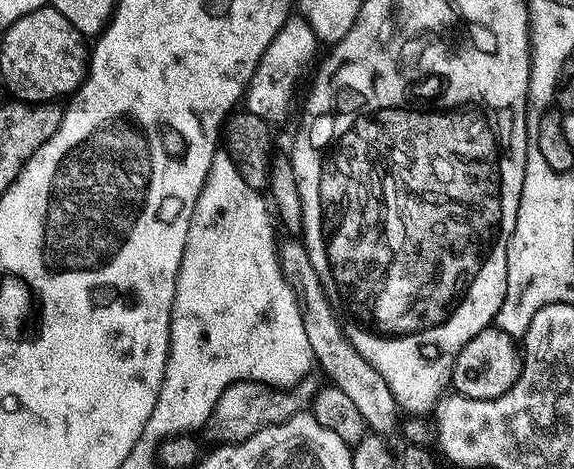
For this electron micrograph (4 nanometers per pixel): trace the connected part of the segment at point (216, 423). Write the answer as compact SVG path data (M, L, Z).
M317 373L305 374L294 386L269 386L266 382L247 380L233 382L229 388L221 391L218 398L212 402L208 431L222 444L242 442L248 436L260 432L265 426L275 426L292 416L303 413L313 403L324 382L316 376Z

